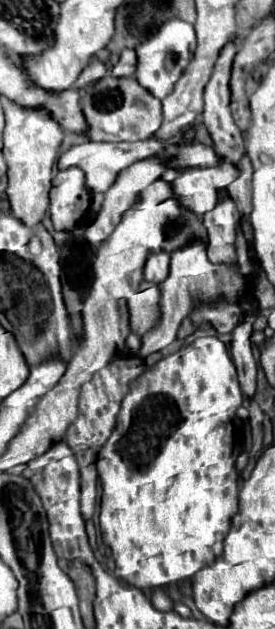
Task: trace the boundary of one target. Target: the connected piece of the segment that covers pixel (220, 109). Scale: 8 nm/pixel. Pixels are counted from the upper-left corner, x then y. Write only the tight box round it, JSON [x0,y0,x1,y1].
[203,41,245,163]

